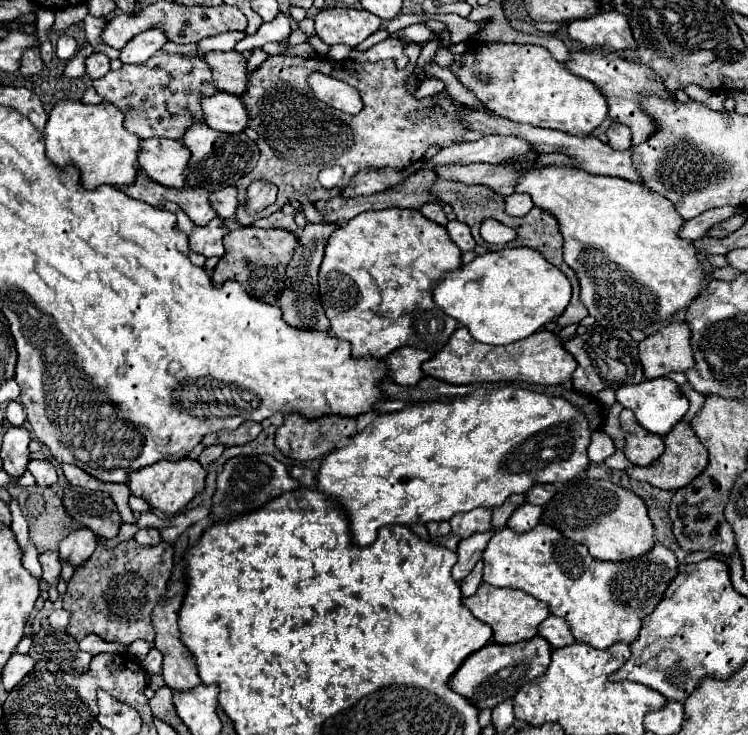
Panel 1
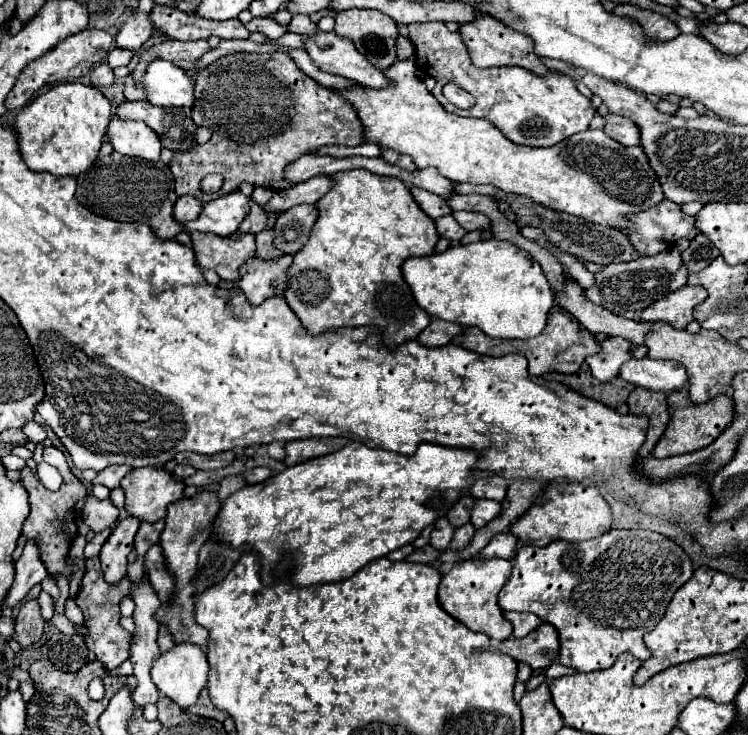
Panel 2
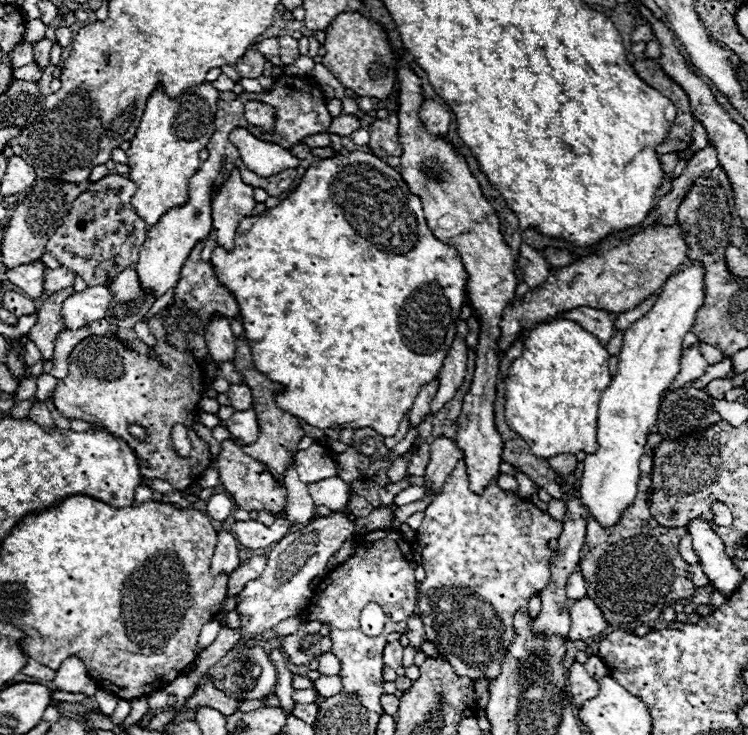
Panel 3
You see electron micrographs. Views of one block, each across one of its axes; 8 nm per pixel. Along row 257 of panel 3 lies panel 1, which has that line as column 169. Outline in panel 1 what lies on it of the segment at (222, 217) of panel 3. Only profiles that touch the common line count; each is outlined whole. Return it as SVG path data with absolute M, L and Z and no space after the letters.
M174 202L164 204L166 210L174 212L178 222L176 222L176 230L184 232L190 238L190 250L196 254L202 254L206 258L210 256L222 256L224 254L224 246L222 246L222 238L228 232L224 226L222 218L214 218L208 226L196 226Z

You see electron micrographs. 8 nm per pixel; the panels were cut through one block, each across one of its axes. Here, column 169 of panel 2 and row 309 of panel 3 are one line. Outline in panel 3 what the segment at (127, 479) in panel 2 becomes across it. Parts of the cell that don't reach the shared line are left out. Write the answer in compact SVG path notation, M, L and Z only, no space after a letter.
M400 60L398 62L398 140L404 148L400 160L400 174L404 178L404 182L408 184L408 188L420 196L422 200L422 208L426 214L426 222L430 226L430 230L434 232L434 236L450 246L454 246L462 258L464 270L468 272L468 284L466 284L466 294L468 294L468 302L474 308L476 318L480 320L480 342L476 348L476 370L474 370L474 380L470 384L468 394L464 396L464 406L462 406L462 414L456 420L456 444L464 450L464 460L468 466L468 484L472 492L484 492L486 484L490 480L494 480L498 476L498 468L502 462L502 438L496 432L496 424L494 424L494 400L496 400L496 378L498 378L498 368L500 368L500 356L496 354L498 350L498 340L500 340L500 320L504 310L508 308L508 304L516 298L516 288L518 288L518 280L514 274L514 266L516 266L516 258L514 252L508 248L508 244L504 244L504 238L500 234L500 222L494 214L494 208L490 206L490 202L484 198L482 188L478 184L478 180L472 176L466 160L456 152L456 148L452 144L448 144L444 138L434 136L426 130L426 126L420 120L420 108L424 102L422 96L422 82L420 78L412 72L410 64Z

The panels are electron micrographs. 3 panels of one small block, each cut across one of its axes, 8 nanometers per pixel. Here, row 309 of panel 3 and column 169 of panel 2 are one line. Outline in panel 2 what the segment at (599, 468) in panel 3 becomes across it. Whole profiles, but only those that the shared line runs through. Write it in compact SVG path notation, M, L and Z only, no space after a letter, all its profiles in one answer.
M176 644L170 652L162 654L154 666L152 666L152 680L156 684L156 688L160 690L160 694L168 696L174 704L180 704L180 708L188 708L196 702L200 690L206 686L208 682L208 662L206 662L206 654L202 652L200 646L194 644Z

